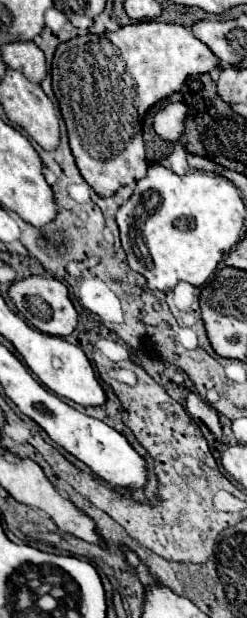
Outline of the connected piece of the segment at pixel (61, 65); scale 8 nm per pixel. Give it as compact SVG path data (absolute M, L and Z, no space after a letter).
M157 20L121 26L117 32L101 36L77 36L57 46L51 66L53 90L67 124L69 144L77 160L79 172L99 196L111 196L117 192L117 188L145 178L147 158L143 140L143 120L147 112L155 104L169 98L173 92L179 92L189 74L207 72L207 66L213 66L213 70L221 70L213 52L201 40L197 40L187 26Z

